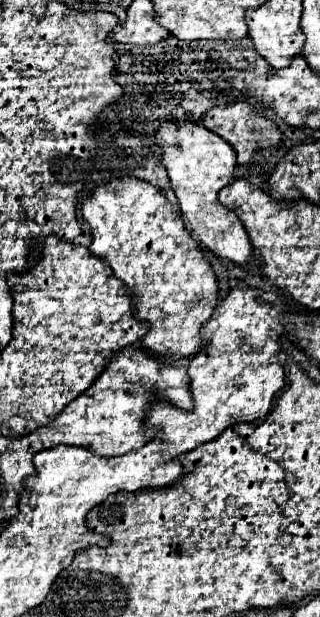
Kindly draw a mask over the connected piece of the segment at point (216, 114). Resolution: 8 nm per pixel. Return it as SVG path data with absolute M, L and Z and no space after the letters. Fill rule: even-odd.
M224 95L224 103L218 105L218 107L212 107L210 111L206 111L206 115L202 117L200 121L204 127L208 127L210 131L218 133L222 139L226 139L234 149L236 149L236 155L238 155L238 163L244 165L250 161L252 153L256 149L266 149L270 145L278 147L280 143L280 131L278 127L274 125L274 121L270 121L268 117L262 115L260 109L256 109L254 105L250 105L248 101L228 101L228 97Z

